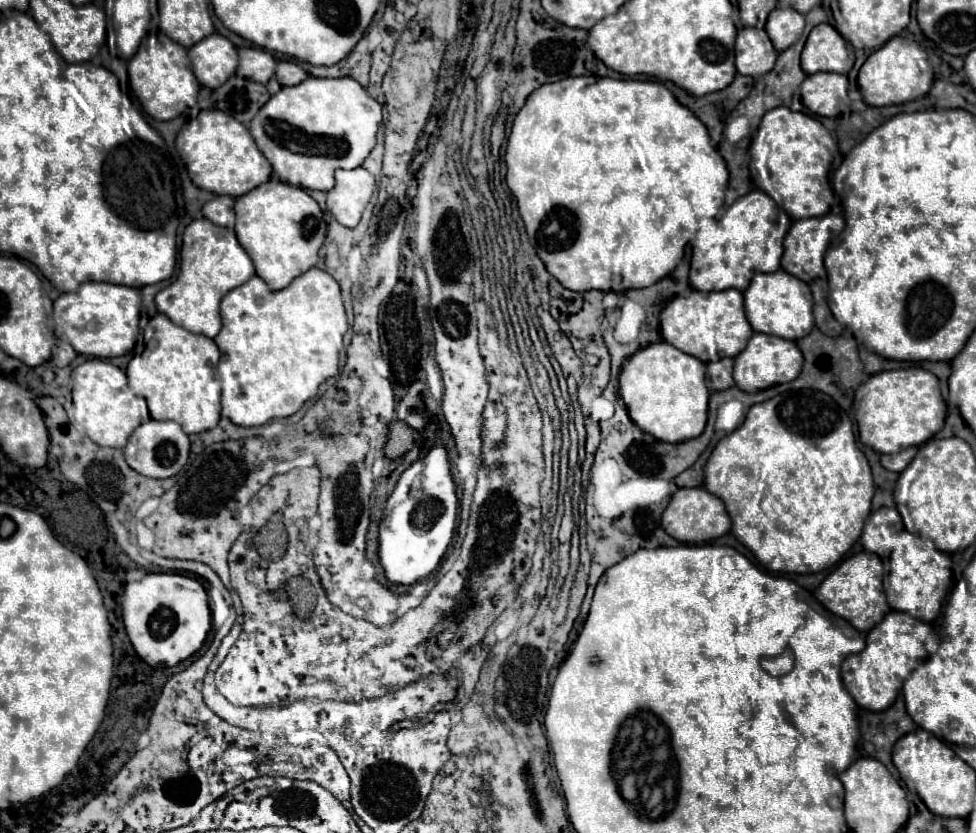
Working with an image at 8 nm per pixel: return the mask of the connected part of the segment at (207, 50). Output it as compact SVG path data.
M219 33L193 45L189 49L189 59L195 77L209 89L221 87L221 83L225 83L225 79L229 79L237 69L237 49Z

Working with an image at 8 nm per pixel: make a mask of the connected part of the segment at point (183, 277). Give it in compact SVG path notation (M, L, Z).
M195 219L185 227L183 247L181 247L181 269L171 287L165 287L157 293L155 305L159 313L167 315L179 327L185 327L191 333L201 333L215 337L221 329L219 303L225 293L243 285L255 273L253 261L247 251L239 245L233 233L227 233L223 227L209 223L207 219Z

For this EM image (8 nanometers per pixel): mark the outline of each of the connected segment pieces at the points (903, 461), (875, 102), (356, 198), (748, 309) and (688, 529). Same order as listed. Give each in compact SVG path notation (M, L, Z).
M909 447L909 449L899 451L895 455L881 455L881 465L887 471L897 471L899 473L899 471L903 471L911 463L911 459L915 457L915 453L917 453L917 447Z
M893 37L881 49L877 49L859 69L859 91L867 105L885 107L899 105L913 99L921 99L928 94L933 83L933 69L929 65L927 53L907 37Z
M363 169L335 171L335 187L326 194L328 211L345 227L355 227L375 191L375 177Z
M779 269L775 273L757 273L745 291L745 315L753 331L777 335L781 339L801 339L813 329L813 297L805 281Z
M693 487L693 489L677 489L673 493L667 509L663 511L661 525L673 539L681 543L707 543L711 539L725 535L731 529L731 519L721 499L711 495L705 487Z

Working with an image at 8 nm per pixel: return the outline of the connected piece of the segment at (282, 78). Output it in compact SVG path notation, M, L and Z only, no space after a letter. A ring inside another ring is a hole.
M279 61L275 77L281 85L297 85L297 83L305 81L309 75L293 61Z

